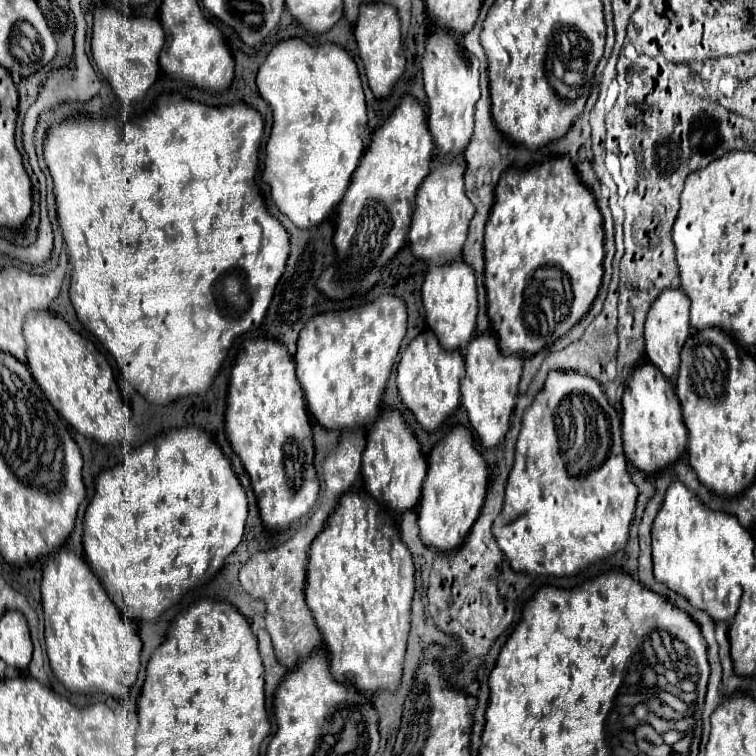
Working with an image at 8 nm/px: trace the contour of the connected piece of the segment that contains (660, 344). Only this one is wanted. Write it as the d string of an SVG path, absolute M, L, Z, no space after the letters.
M666 288L666 292L658 294L658 300L650 306L644 326L644 340L646 340L646 358L668 378L678 372L680 366L680 350L690 334L690 320L688 320L688 296L680 288Z

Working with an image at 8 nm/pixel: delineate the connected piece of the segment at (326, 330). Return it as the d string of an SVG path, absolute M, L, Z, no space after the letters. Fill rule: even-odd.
M382 294L360 308L314 314L296 344L296 374L306 390L314 420L328 430L372 424L382 406L382 394L394 358L406 334L406 304L394 294Z

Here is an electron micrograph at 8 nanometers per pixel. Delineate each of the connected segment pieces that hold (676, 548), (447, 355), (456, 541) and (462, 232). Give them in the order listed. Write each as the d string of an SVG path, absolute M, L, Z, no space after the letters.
M674 478L652 524L652 560L654 578L658 582L682 594L686 600L690 600L690 604L694 604L694 608L702 608L712 620L730 620L736 614L742 596L738 572L754 564L754 538L740 526L736 516L710 510L694 492L690 492L678 478Z
M424 330L422 334L418 334L404 350L398 364L398 378L396 378L400 398L426 432L436 430L460 406L462 376L466 376L462 354L446 352L438 344L438 338L434 336L434 332L430 330Z
M454 426L428 454L428 474L420 496L420 538L424 544L450 552L460 548L480 514L488 488L488 464L474 448L472 434L462 426Z
M442 156L434 158L432 170L420 184L414 198L414 214L408 240L416 258L426 262L448 262L462 256L468 224L474 214L474 206L464 194L464 172L464 160L442 160Z

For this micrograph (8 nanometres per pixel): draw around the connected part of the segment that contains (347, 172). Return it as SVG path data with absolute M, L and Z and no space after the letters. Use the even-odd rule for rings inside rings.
M288 38L278 42L270 50L266 60L258 68L256 84L274 114L272 134L266 144L262 180L270 186L270 194L278 210L286 214L298 228L318 226L334 212L334 208L346 194L350 176L366 148L368 118L358 66L354 58L348 56L348 52L338 44L312 46L300 38Z

